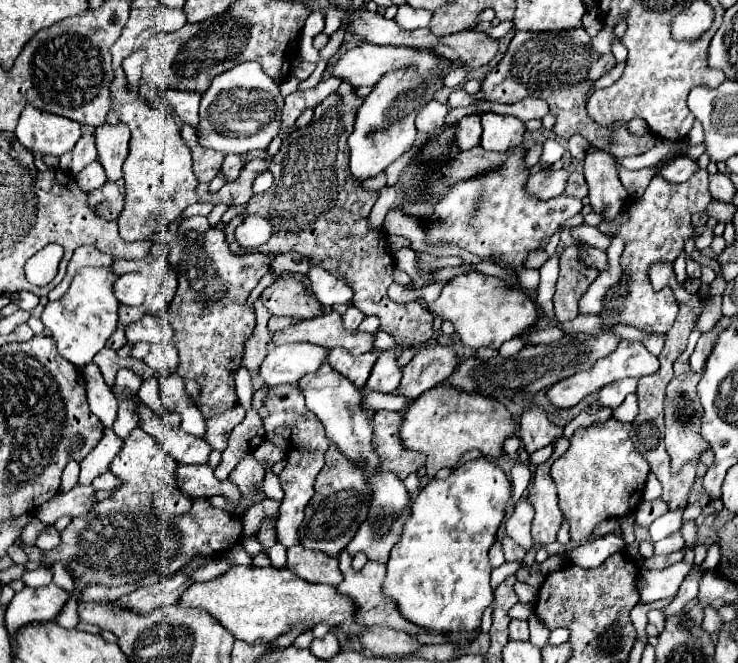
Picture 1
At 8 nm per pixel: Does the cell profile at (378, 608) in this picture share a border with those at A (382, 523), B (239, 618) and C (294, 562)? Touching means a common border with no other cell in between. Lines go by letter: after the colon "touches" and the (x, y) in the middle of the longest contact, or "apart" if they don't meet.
A: touches (377, 561)
B: touches (353, 604)
C: touches (340, 571)

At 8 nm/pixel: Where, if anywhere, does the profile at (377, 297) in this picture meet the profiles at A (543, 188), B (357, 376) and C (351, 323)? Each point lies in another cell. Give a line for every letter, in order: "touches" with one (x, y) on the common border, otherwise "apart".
A: apart
B: apart
C: touches (358, 308)

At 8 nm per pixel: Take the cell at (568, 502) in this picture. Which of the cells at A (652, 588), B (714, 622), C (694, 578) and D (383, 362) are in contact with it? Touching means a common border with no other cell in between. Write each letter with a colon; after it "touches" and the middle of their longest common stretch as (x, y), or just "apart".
A: apart
B: apart
C: apart
D: apart

